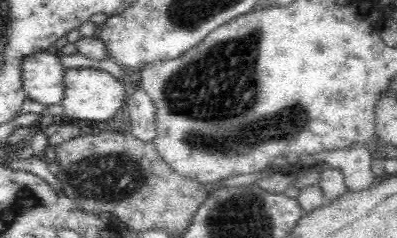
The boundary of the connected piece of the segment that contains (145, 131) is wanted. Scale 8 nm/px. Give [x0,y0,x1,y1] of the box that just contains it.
[127,89,157,142]

